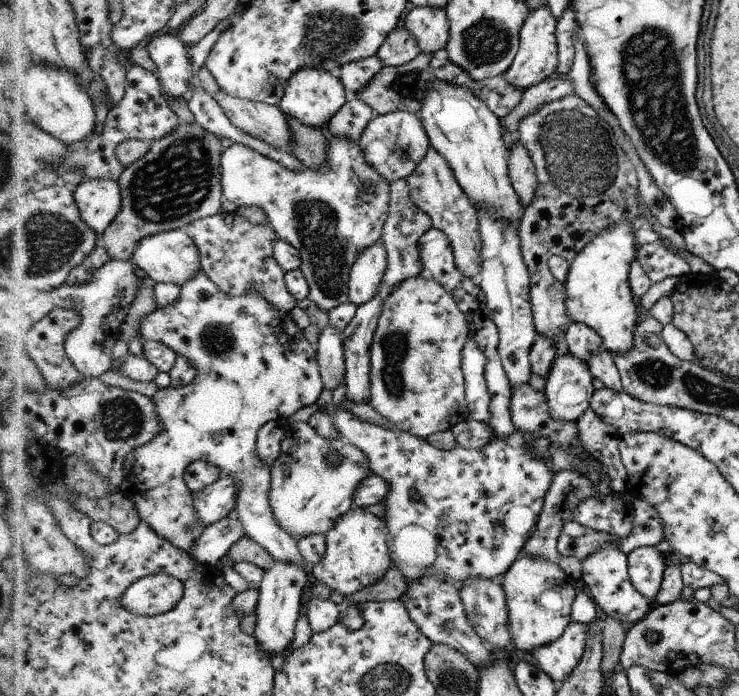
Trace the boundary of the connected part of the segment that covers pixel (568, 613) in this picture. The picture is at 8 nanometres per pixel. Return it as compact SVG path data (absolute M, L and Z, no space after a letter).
M519 556L500 579L508 598L509 628L517 655L523 656L556 642L572 622L572 604L577 592L574 580L556 562Z

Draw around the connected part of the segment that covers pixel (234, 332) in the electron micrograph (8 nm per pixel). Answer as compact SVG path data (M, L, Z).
M204 269L196 274L196 278L184 284L178 302L166 305L142 320L142 334L147 340L168 344L179 356L188 356L200 374L188 386L164 387L152 397L162 420L162 432L152 442L130 452L125 464L126 480L120 493L133 502L141 522L150 524L162 538L194 556L196 544L208 526L198 518L195 495L185 476L193 462L200 459L210 461L220 466L223 474L236 480L240 488L237 514L248 537L257 540L275 560L304 566L308 562L302 558L297 539L290 536L285 528L280 528L274 518L273 508L270 508L271 466L264 464L258 454L258 438L265 423L284 423L300 408L310 406L320 398L325 385L317 361L316 347L306 340L303 329L294 324L289 312L280 312L266 298L262 298L262 294L256 292L246 296L224 292Z

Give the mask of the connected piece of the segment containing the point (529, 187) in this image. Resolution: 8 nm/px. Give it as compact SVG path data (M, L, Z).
M514 139L508 156L509 178L521 197L524 209L534 200L538 179L536 165L524 144Z

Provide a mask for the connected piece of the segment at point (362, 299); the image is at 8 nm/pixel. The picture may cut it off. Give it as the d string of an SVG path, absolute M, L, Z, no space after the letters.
M381 241L366 248L349 272L349 301L366 304L378 294L388 266L385 245Z

